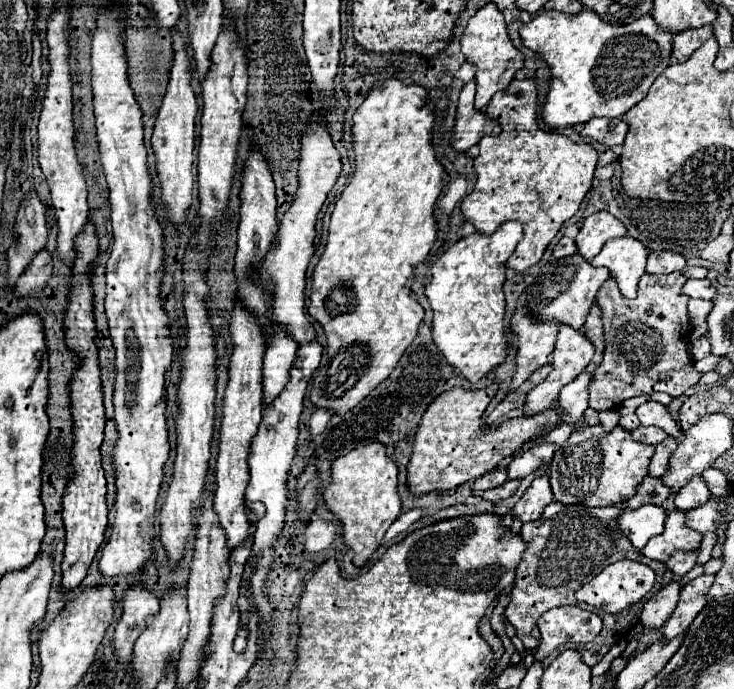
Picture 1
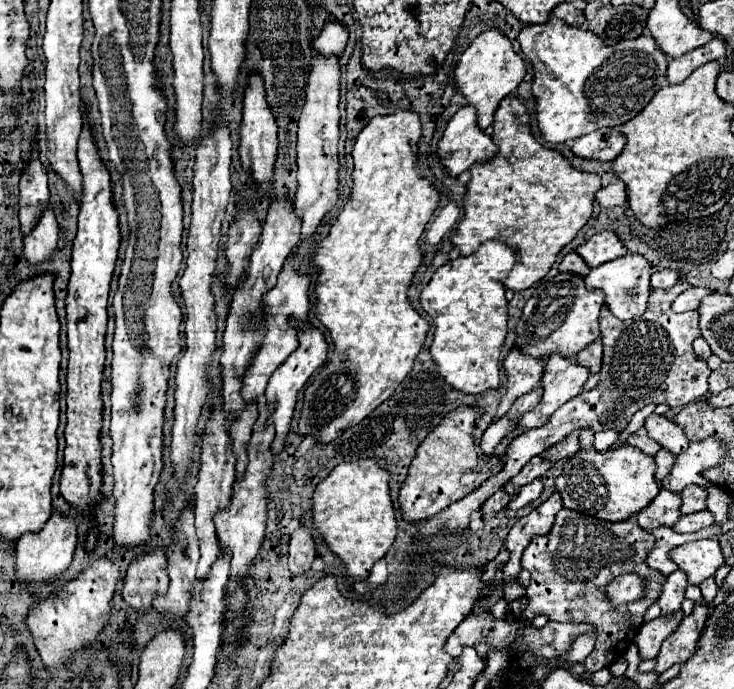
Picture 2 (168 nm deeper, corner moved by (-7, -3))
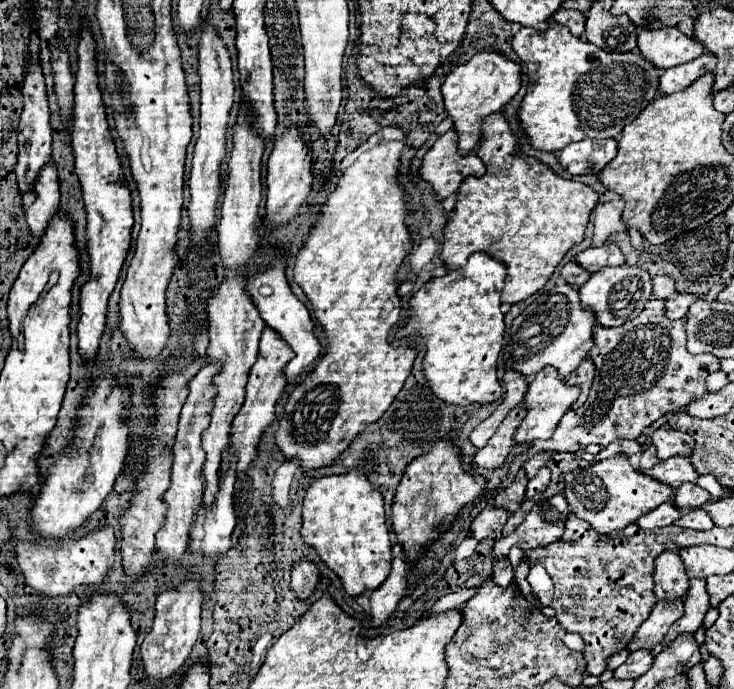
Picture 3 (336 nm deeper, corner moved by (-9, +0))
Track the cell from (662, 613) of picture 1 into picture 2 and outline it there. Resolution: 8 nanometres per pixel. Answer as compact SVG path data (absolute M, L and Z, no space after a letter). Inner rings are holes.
M676 612L676 616L662 618L658 616L656 620L644 624L636 636L636 646L640 650L640 660L650 660L656 658L660 652L662 642L678 628L682 620L682 612Z

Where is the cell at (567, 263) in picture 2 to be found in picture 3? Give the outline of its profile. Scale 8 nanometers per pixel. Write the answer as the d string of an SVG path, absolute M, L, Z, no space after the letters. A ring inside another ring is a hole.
M568 261L564 267L562 267L562 277L570 283L570 285L574 285L574 287L580 287L582 283L586 283L588 281L588 277L590 277L590 273L582 267L582 265L578 265L576 261Z

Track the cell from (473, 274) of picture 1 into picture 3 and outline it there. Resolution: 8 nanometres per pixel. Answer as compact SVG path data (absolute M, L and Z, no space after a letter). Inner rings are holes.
M474 253L470 255L468 263L460 269L448 271L442 277L432 277L428 283L424 283L414 297L410 299L412 315L408 323L396 333L396 337L404 337L410 333L420 333L426 339L426 355L424 355L424 375L444 401L452 401L456 405L468 405L468 403L492 403L500 399L502 387L496 377L496 361L502 349L504 339L504 315L500 311L500 291L504 289L504 277L506 277L506 263L500 259L494 259L486 253Z

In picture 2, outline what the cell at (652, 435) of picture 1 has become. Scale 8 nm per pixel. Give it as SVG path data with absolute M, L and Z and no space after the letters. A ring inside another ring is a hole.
M640 428L640 430L634 432L634 434L630 434L628 440L626 440L626 444L628 444L628 446L636 446L636 448L640 448L642 452L646 452L646 454L650 454L650 456L660 450L660 446L658 446L654 440L648 438L648 434L646 434L644 428Z

